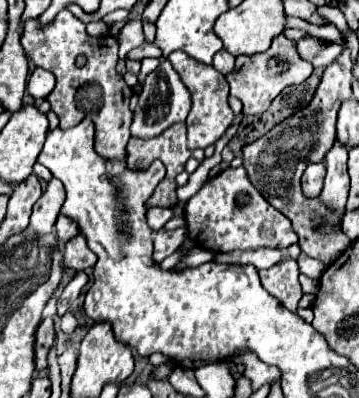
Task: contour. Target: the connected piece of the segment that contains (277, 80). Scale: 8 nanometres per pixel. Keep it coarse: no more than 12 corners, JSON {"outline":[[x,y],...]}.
{"outline":[[278,36],[226,76],[244,114],[260,114],[314,66]]}

